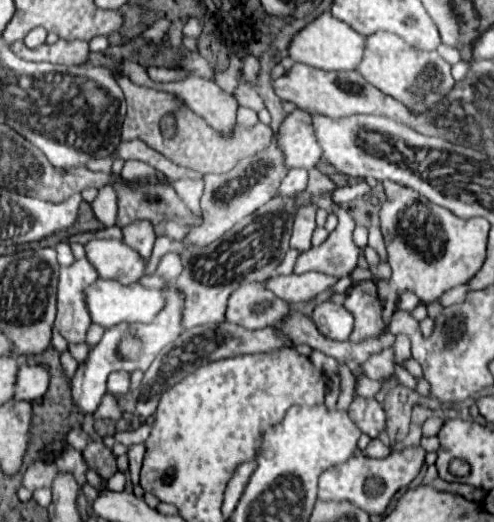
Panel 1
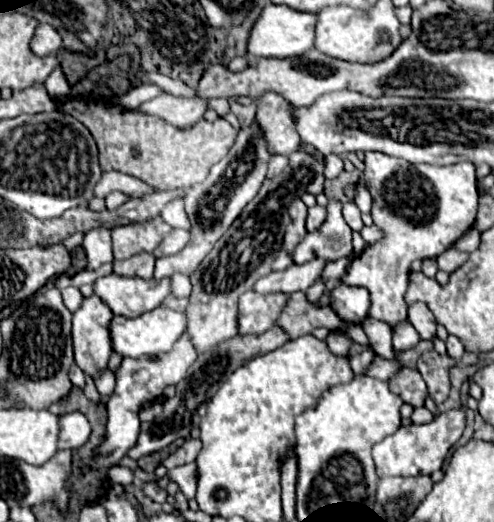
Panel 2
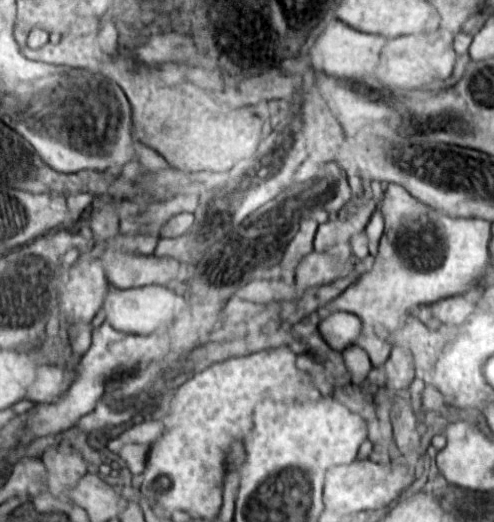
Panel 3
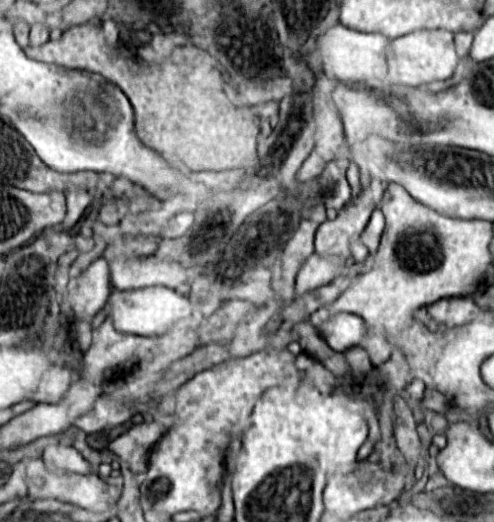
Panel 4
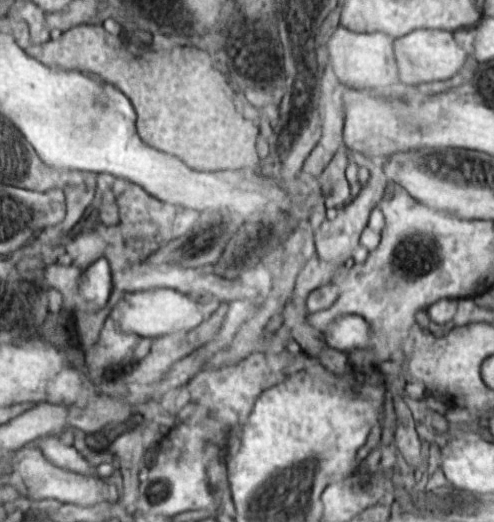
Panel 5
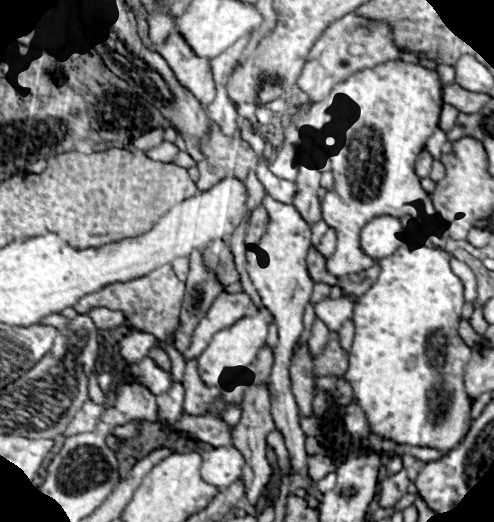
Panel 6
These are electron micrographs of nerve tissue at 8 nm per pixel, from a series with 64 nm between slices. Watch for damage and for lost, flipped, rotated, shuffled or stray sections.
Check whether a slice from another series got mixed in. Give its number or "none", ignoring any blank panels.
none

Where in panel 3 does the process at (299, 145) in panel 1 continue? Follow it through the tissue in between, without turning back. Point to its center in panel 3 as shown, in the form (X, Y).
(324, 135)

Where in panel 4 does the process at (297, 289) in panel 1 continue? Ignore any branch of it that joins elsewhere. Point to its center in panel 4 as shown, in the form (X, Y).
(252, 292)

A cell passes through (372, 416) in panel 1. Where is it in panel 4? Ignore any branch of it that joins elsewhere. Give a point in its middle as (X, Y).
(384, 448)

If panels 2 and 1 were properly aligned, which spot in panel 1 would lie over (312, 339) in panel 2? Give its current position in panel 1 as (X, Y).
(291, 352)

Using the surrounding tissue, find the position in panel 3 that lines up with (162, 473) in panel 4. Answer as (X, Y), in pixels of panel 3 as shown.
(162, 473)

